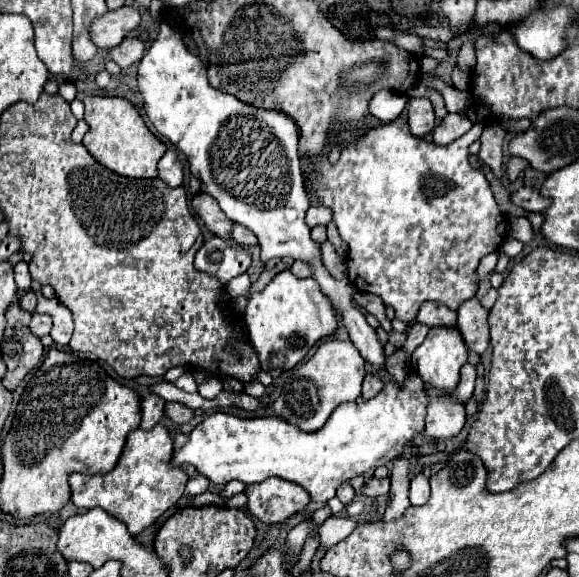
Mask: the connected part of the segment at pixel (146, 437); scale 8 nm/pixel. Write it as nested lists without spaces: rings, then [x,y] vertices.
[[[156,424],[152,430],[132,430],[126,438],[124,452],[114,470],[100,476],[70,474],[68,484],[72,488],[72,502],[78,508],[90,510],[94,506],[104,508],[110,516],[126,524],[130,534],[140,534],[144,528],[156,522],[168,508],[176,506],[184,494],[188,476],[178,468],[170,466],[172,456],[172,438],[168,428]]]

